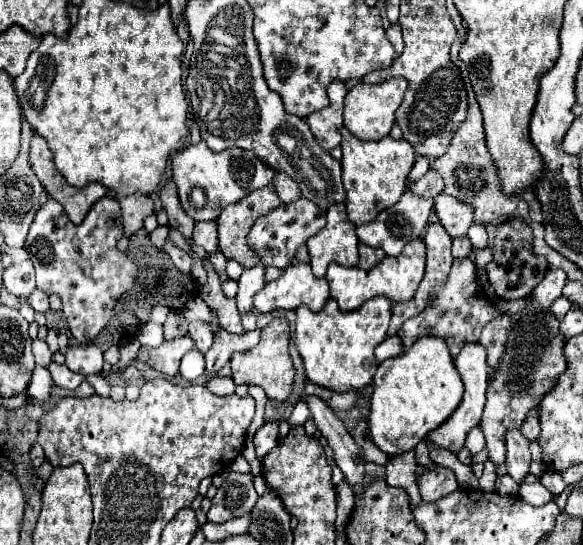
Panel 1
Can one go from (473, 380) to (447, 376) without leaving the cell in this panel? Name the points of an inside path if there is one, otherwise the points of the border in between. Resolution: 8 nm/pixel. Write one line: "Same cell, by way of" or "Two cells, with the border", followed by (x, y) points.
Two cells, with the border (426, 438), (434, 429), (437, 429), (444, 421), (447, 421), (462, 402), (465, 387), (454, 365), (453, 358)

